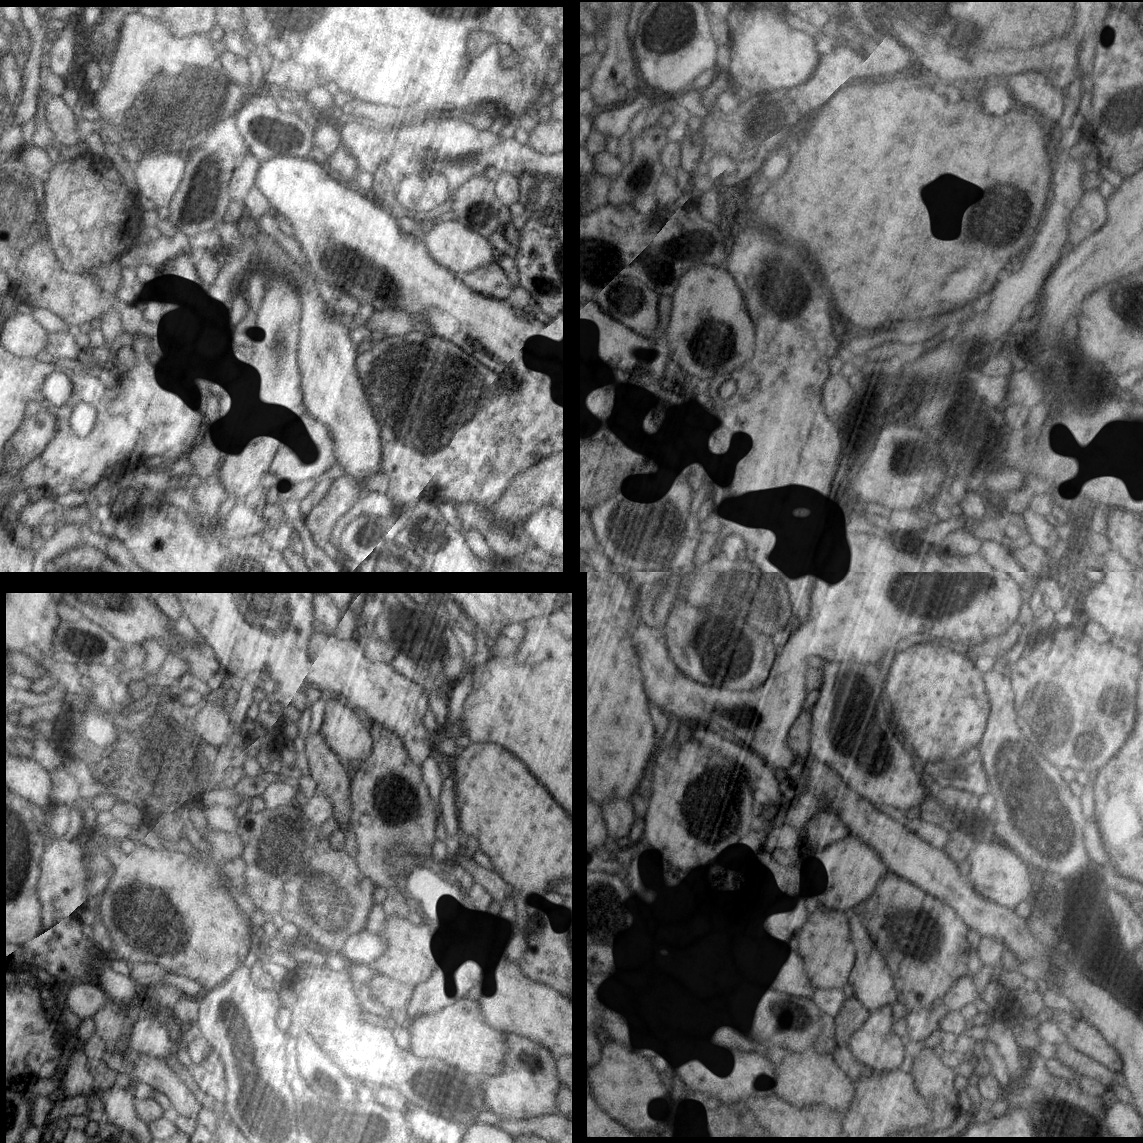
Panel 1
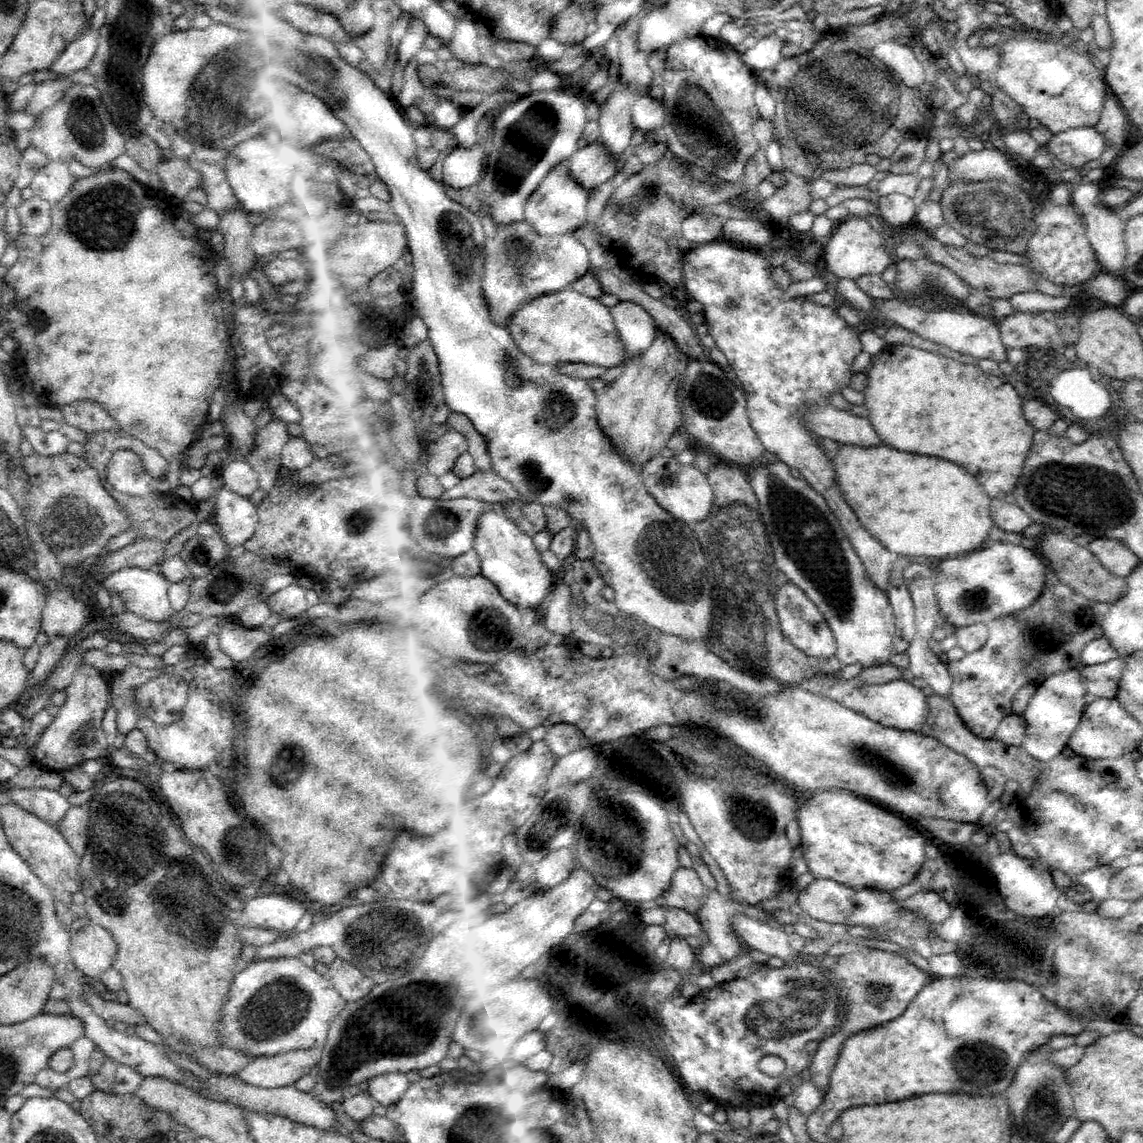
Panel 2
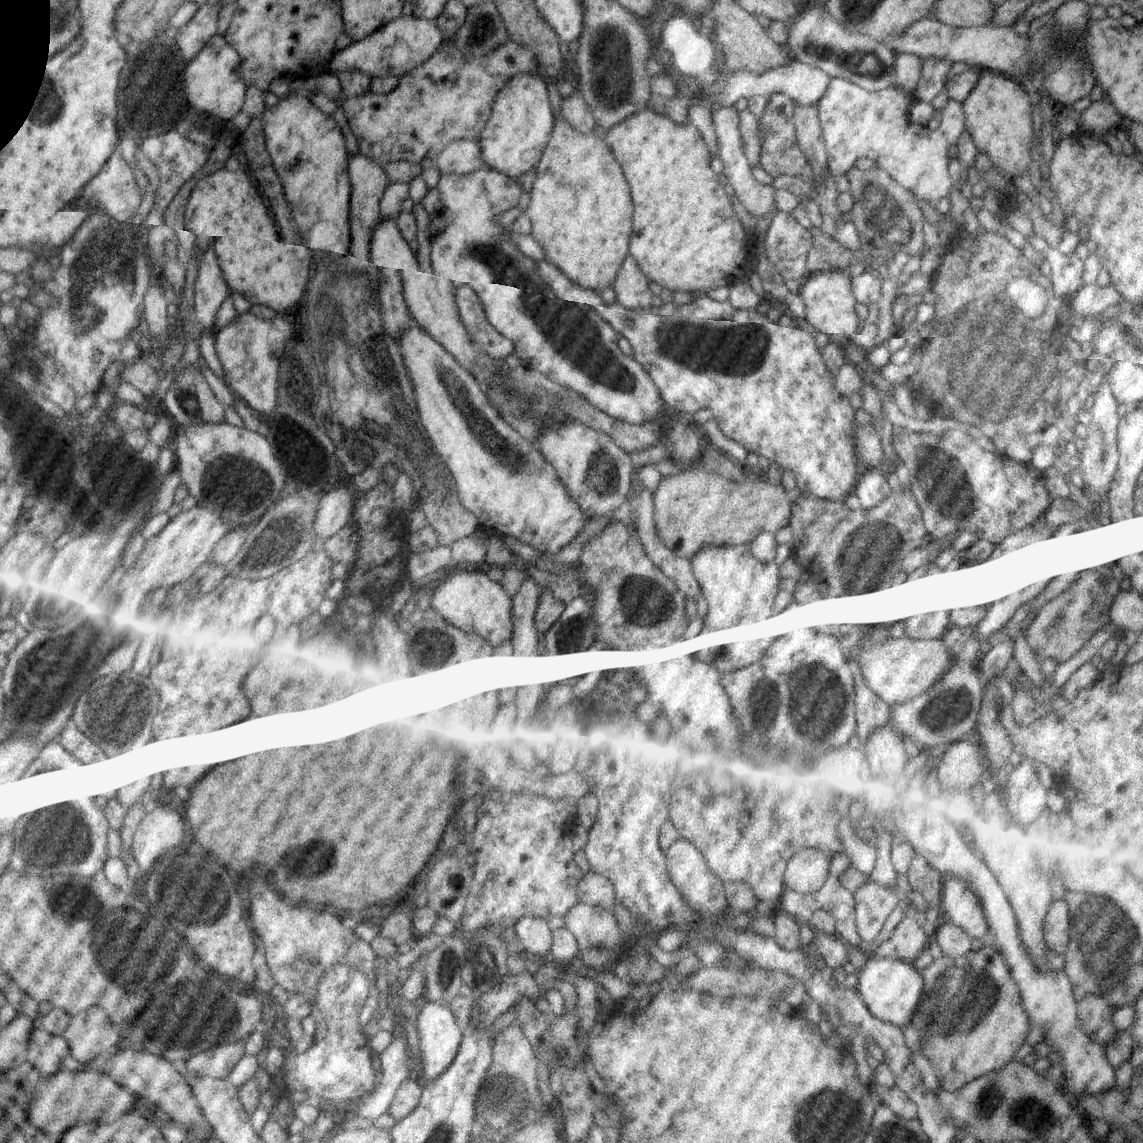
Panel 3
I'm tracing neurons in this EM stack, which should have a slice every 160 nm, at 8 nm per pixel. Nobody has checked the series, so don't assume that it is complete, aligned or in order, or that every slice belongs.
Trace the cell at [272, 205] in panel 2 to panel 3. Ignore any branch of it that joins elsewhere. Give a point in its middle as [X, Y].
[891, 988]

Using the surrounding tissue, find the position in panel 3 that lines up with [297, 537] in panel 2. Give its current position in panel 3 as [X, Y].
[511, 879]

